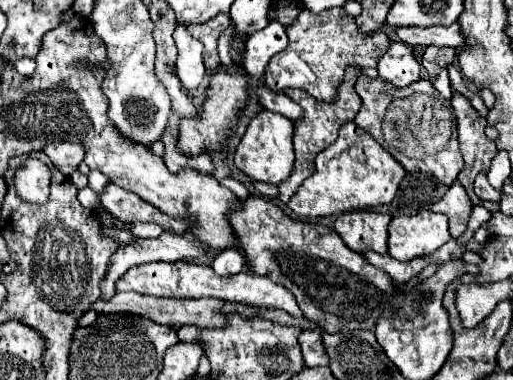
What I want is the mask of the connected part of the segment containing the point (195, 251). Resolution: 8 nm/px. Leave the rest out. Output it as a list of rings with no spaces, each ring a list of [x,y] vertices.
[[[191,231],[183,233],[183,235],[175,235],[175,233],[161,233],[157,239],[137,239],[135,245],[127,245],[127,247],[119,247],[113,255],[111,255],[111,269],[107,269],[107,277],[103,277],[103,285],[101,285],[101,297],[99,299],[111,299],[117,293],[117,279],[123,277],[123,273],[127,273],[129,267],[133,265],[141,265],[141,263],[149,263],[149,261],[197,261],[205,257],[203,251],[203,243],[199,239],[195,239],[195,235]]]

